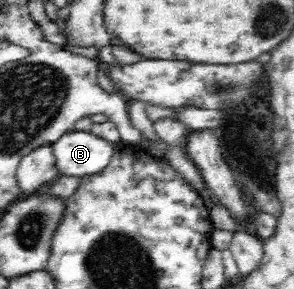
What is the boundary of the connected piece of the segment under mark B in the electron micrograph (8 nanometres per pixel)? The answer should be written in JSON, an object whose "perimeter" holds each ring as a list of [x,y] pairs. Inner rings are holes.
{"perimeter":[[[76,130],[63,134],[52,145],[59,173],[80,177],[104,170],[117,148],[101,135]]]}

